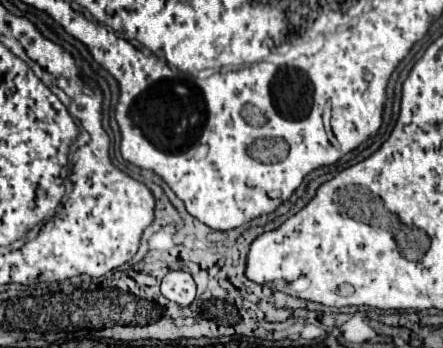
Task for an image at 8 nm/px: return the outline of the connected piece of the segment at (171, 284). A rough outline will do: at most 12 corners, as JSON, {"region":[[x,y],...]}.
{"region":[[170,271],[162,279],[164,297],[190,307],[196,284],[185,271]]}

